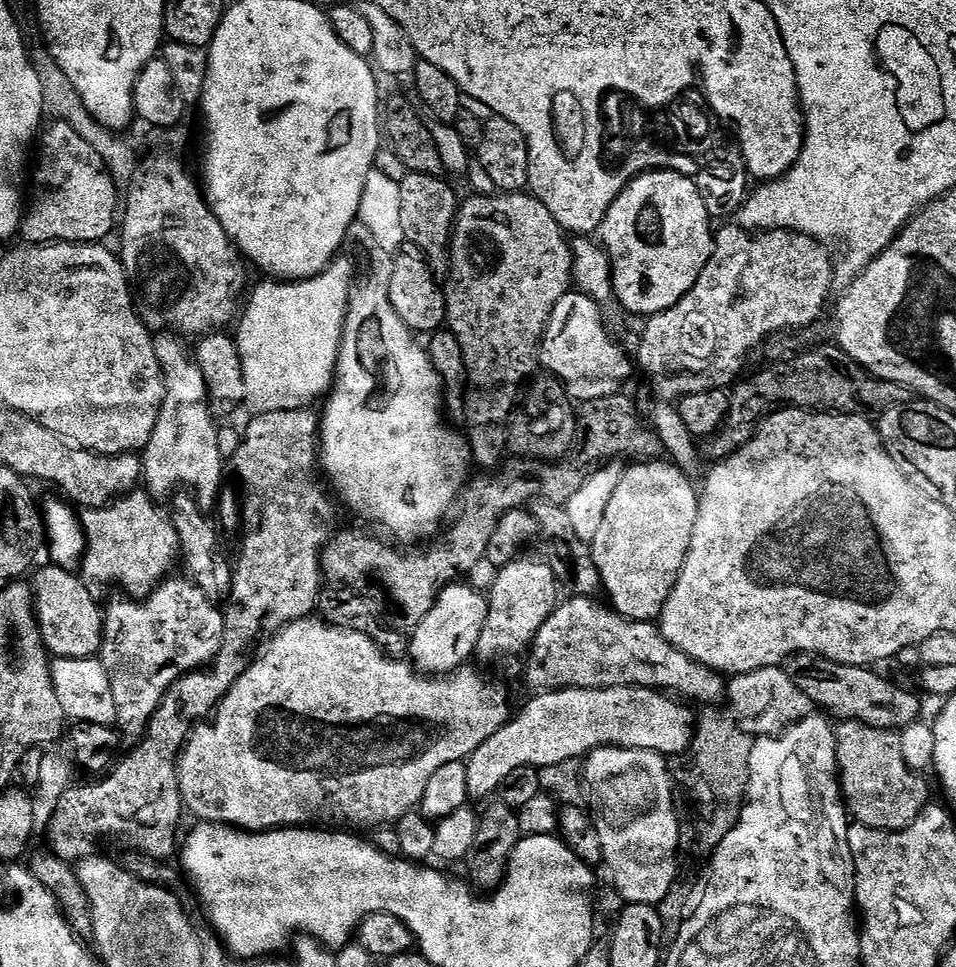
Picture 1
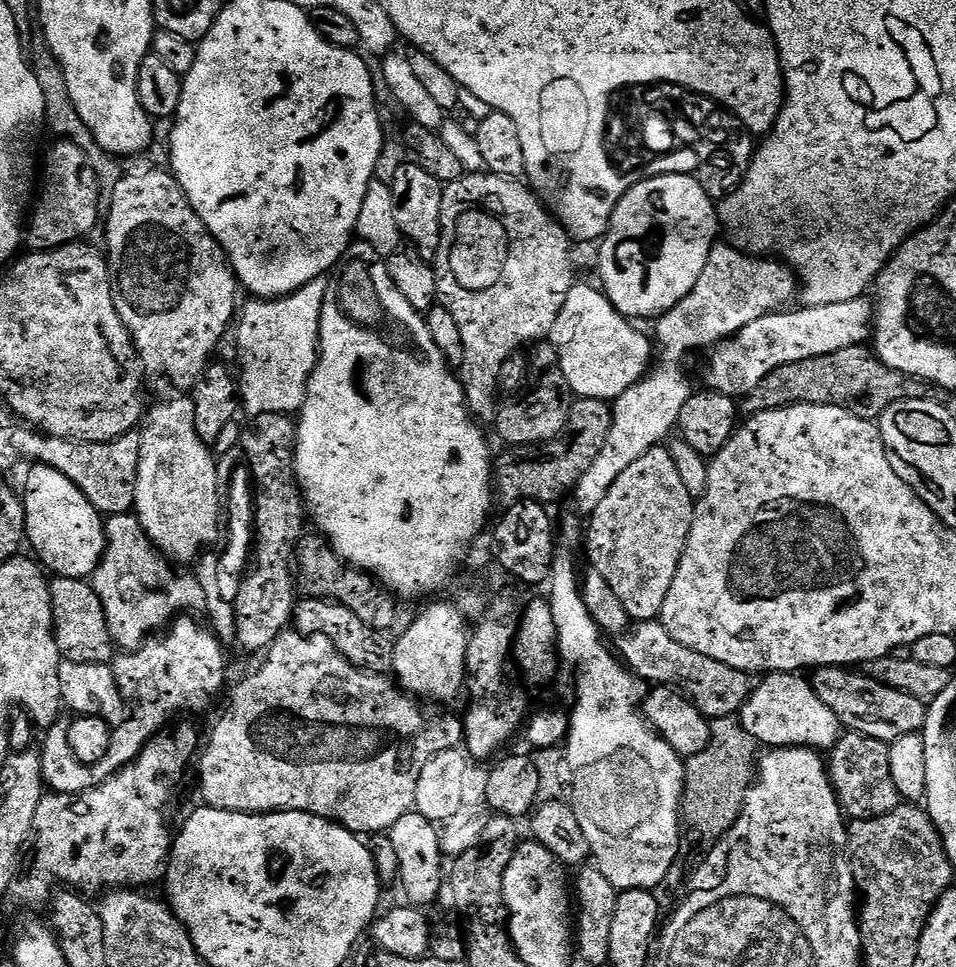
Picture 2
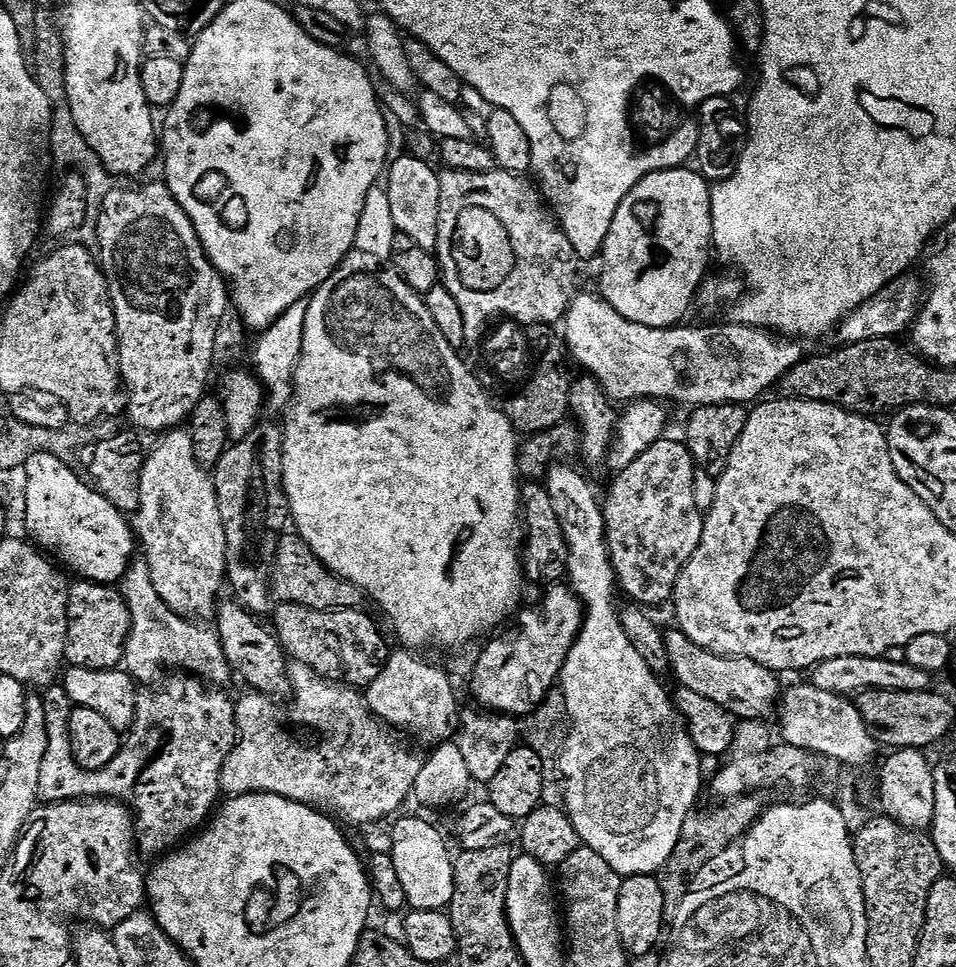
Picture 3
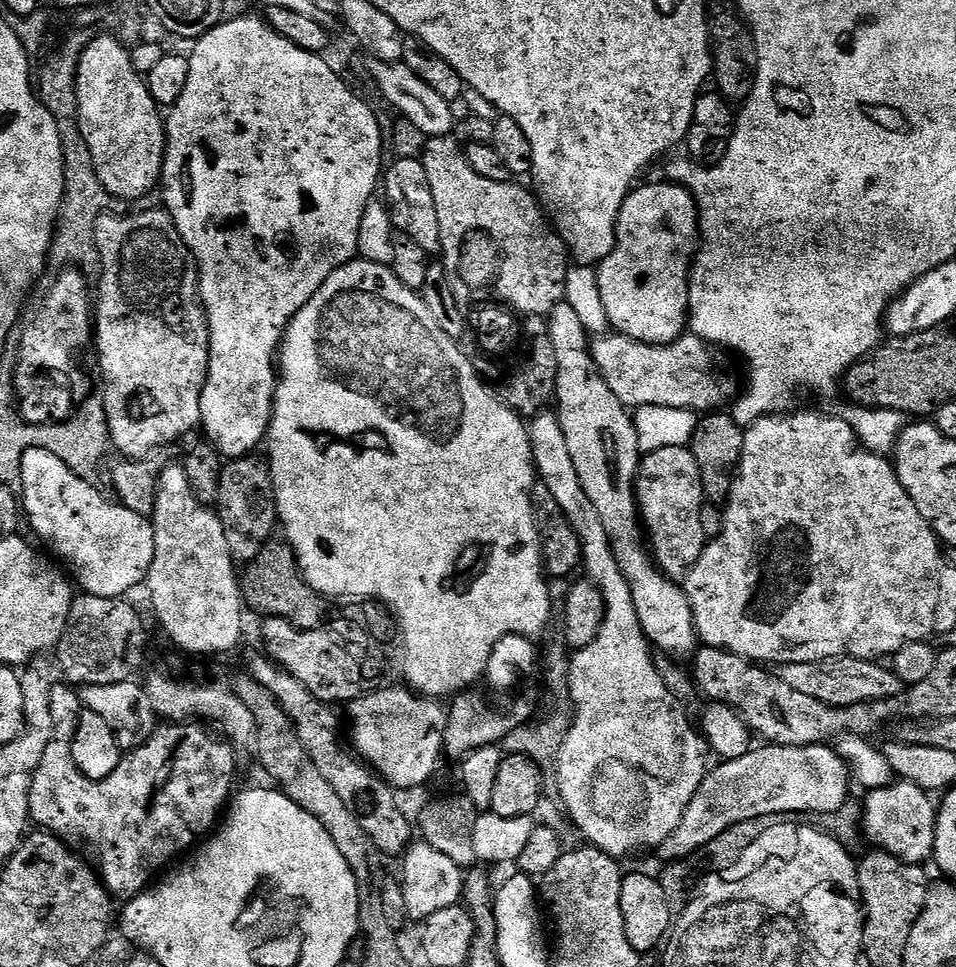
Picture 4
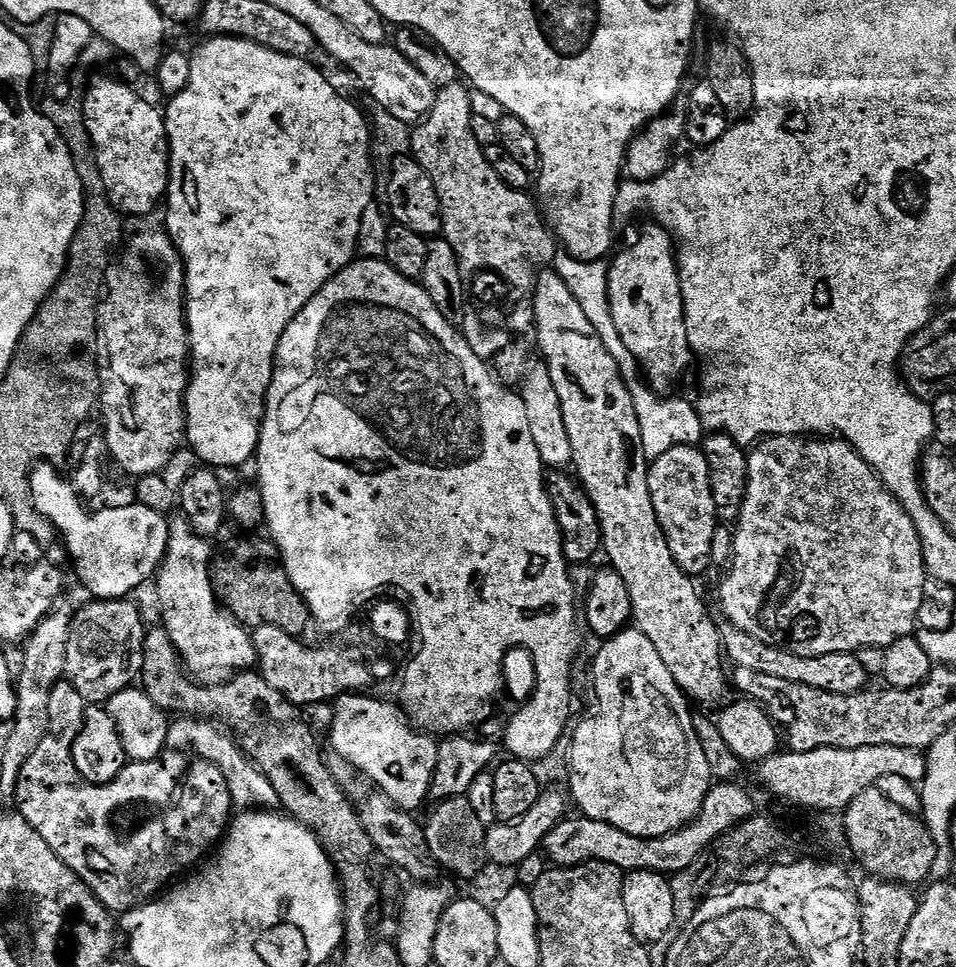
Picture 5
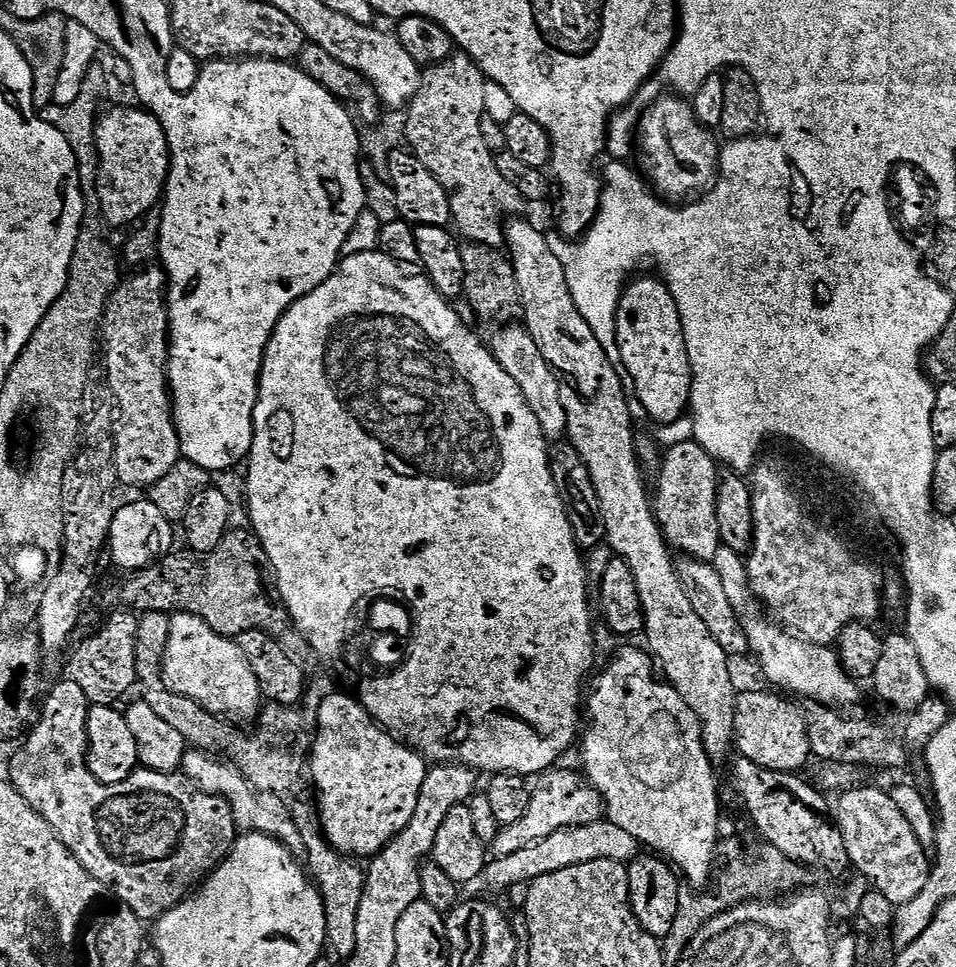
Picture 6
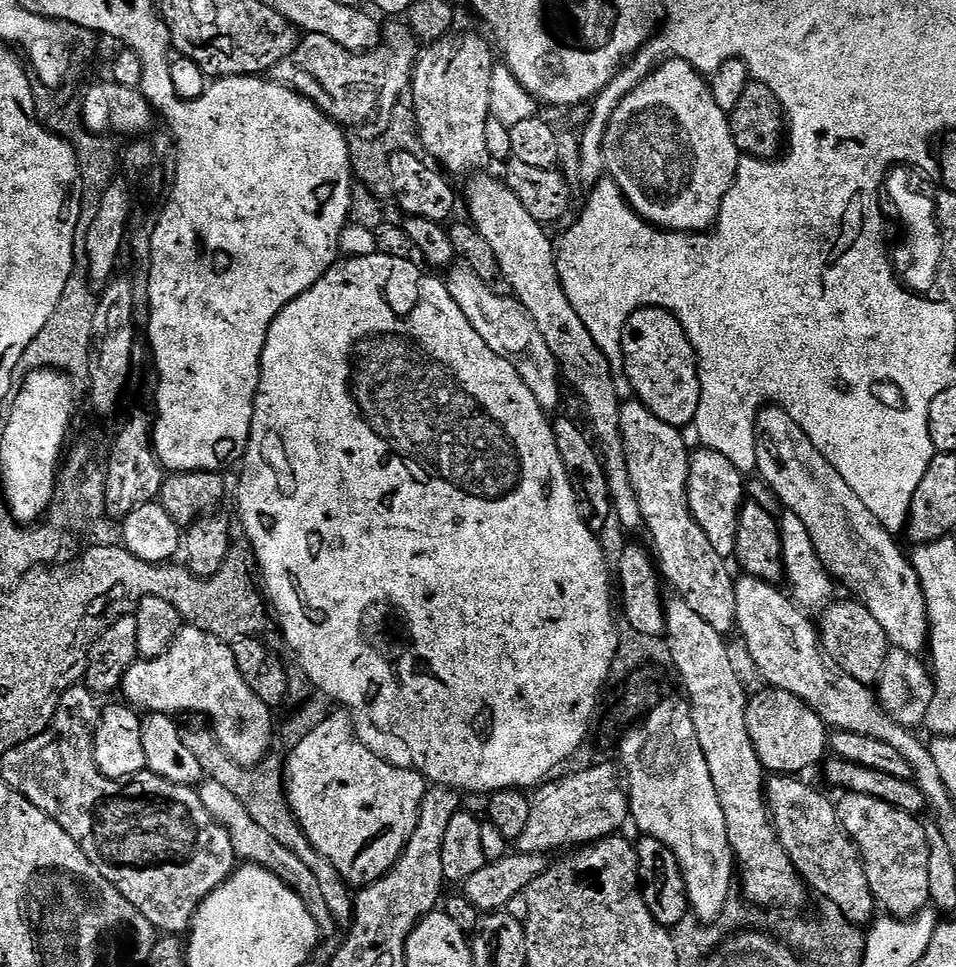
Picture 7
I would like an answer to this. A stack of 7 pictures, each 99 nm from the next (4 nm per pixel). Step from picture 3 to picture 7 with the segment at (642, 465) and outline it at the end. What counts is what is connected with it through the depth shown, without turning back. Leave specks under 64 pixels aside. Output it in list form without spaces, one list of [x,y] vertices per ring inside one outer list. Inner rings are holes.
[[[699,447],[688,458],[688,510],[710,540],[710,546],[725,558],[735,557],[740,507],[746,502],[746,476],[725,455]]]

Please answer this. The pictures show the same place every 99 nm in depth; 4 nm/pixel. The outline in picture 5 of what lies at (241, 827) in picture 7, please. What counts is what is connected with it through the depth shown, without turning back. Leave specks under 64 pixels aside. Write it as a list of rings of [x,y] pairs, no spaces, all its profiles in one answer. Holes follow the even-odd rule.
[[[176,718],[168,725],[167,747],[191,754],[201,760],[208,760],[218,770],[222,770],[222,778],[226,778],[226,786],[230,790],[233,805],[240,810],[272,810],[279,805],[280,796],[270,786],[270,778],[262,774],[262,770],[245,754],[239,743],[223,727],[213,721],[199,718]]]

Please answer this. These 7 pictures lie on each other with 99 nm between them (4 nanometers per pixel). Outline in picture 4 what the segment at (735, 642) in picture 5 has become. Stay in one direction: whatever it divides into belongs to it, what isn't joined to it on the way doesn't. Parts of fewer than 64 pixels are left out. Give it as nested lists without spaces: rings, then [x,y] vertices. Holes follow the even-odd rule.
[[[836,656],[834,659],[818,662],[779,664],[773,667],[772,673],[785,682],[786,686],[793,687],[801,694],[840,708],[860,702],[899,697],[906,688],[890,668],[881,666],[877,661],[855,659],[853,656]]]

